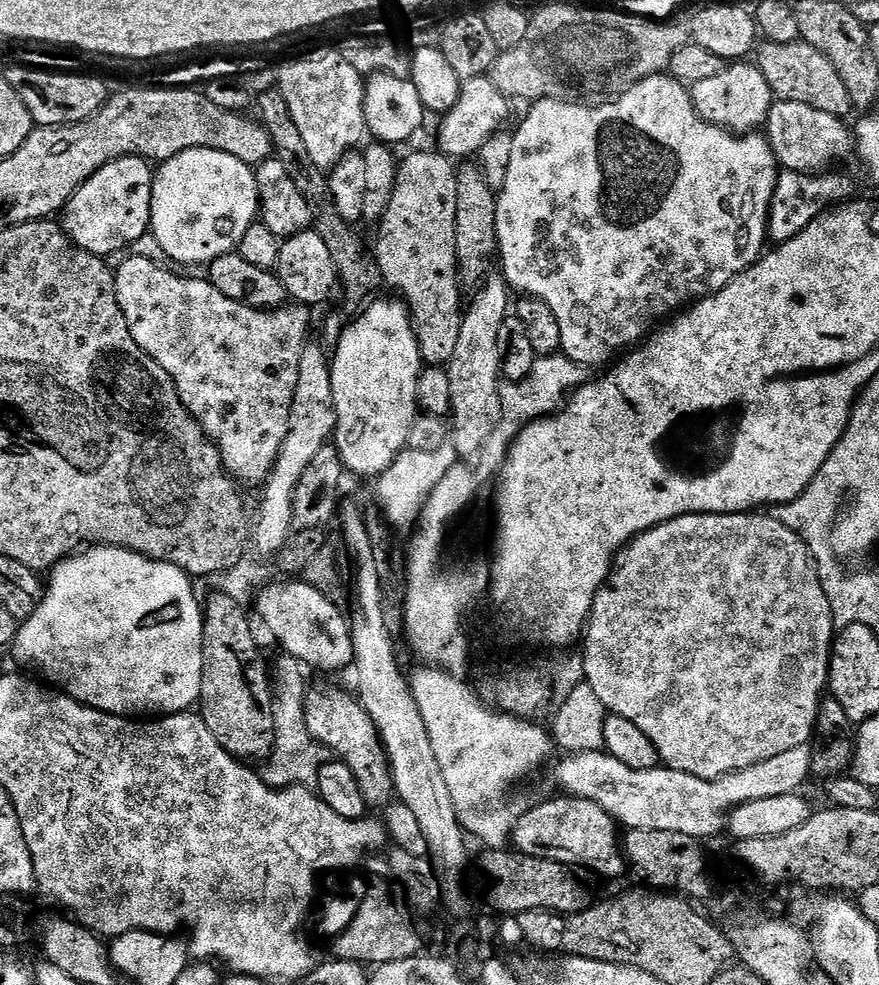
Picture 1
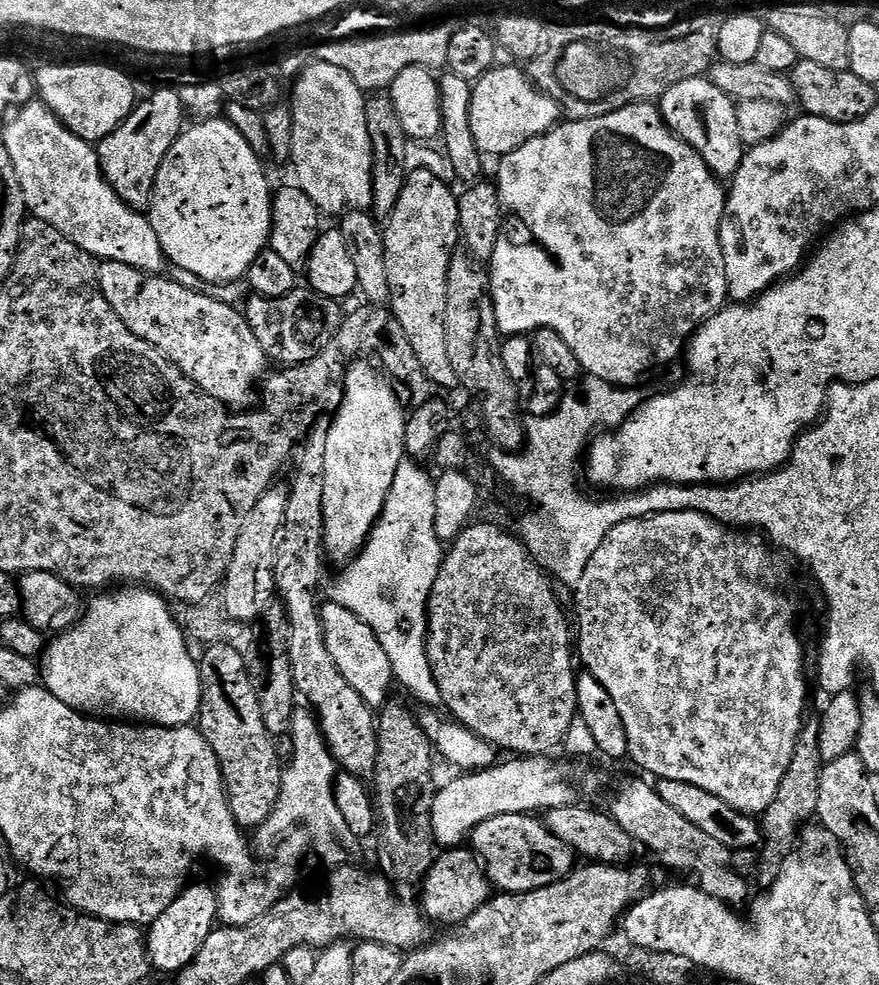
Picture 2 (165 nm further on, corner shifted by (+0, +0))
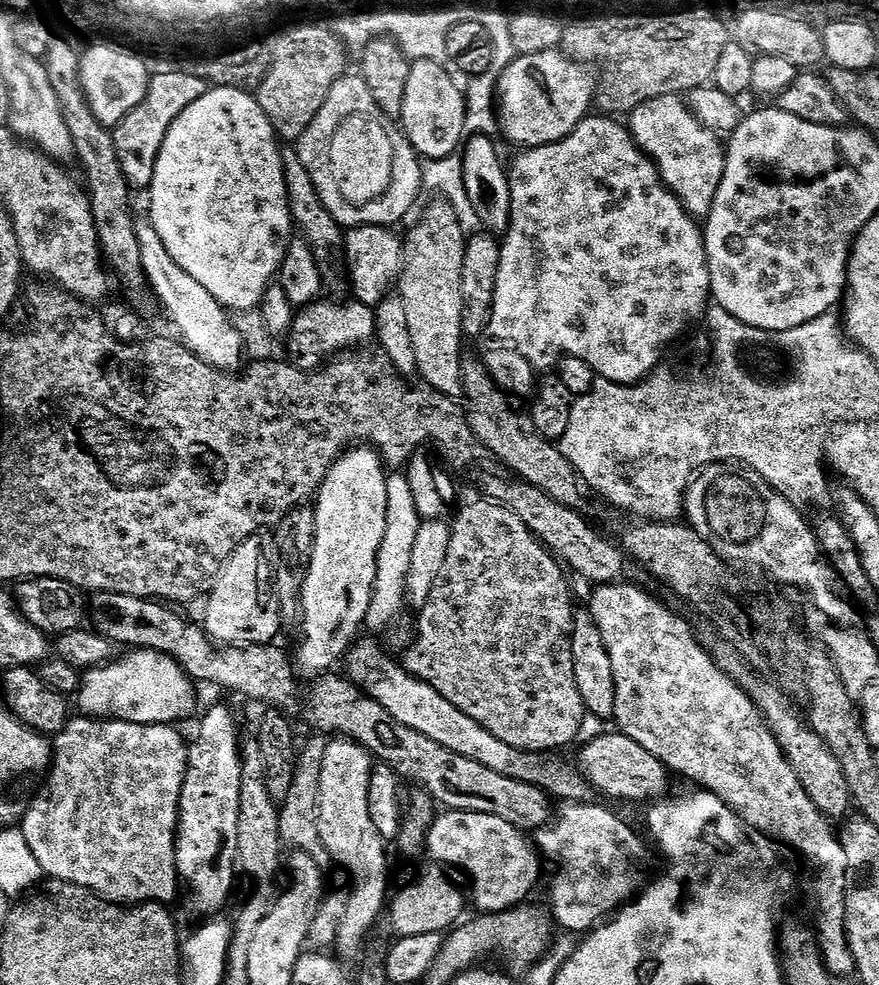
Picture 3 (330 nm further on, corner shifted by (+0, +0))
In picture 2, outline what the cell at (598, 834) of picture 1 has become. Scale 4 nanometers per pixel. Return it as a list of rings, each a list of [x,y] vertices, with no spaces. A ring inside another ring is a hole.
[[[502,814],[482,822],[472,831],[471,851],[482,861],[486,875],[501,893],[529,892],[542,886],[550,886],[572,873],[574,853],[562,842],[554,838],[543,819],[532,814]]]

